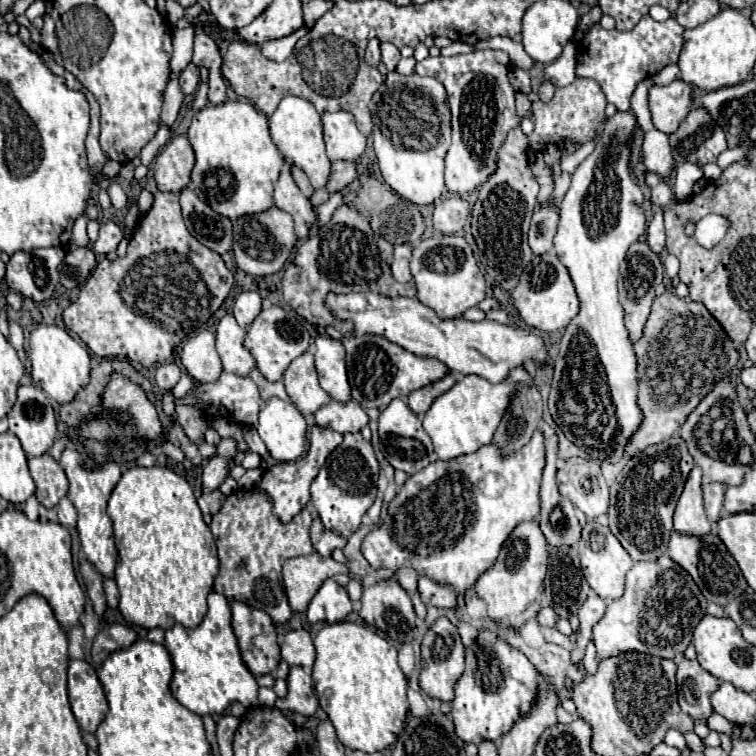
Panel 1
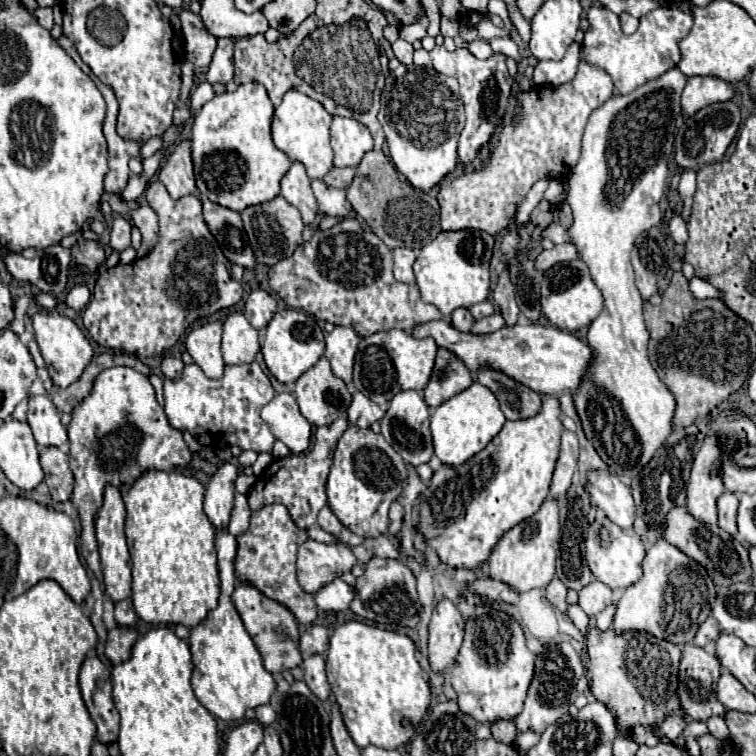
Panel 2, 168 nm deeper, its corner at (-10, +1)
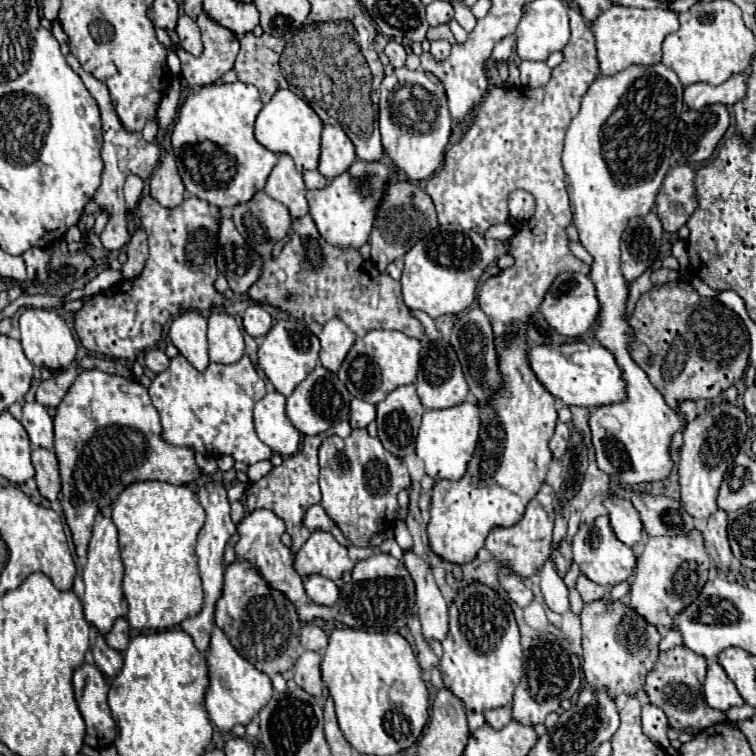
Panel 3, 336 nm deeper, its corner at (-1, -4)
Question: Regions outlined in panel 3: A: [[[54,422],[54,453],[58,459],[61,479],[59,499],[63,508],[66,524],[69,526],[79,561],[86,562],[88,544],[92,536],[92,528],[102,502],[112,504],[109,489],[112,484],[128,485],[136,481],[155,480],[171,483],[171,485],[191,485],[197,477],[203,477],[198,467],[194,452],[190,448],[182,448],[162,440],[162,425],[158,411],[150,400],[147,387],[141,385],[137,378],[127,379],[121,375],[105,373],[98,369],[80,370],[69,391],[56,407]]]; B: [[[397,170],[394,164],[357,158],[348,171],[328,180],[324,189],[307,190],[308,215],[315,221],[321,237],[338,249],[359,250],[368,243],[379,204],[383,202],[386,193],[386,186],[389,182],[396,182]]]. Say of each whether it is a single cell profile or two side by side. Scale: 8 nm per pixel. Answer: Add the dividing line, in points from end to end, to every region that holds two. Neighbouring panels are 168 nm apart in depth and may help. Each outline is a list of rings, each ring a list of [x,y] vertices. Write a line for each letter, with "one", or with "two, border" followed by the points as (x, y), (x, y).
A: one
B: one

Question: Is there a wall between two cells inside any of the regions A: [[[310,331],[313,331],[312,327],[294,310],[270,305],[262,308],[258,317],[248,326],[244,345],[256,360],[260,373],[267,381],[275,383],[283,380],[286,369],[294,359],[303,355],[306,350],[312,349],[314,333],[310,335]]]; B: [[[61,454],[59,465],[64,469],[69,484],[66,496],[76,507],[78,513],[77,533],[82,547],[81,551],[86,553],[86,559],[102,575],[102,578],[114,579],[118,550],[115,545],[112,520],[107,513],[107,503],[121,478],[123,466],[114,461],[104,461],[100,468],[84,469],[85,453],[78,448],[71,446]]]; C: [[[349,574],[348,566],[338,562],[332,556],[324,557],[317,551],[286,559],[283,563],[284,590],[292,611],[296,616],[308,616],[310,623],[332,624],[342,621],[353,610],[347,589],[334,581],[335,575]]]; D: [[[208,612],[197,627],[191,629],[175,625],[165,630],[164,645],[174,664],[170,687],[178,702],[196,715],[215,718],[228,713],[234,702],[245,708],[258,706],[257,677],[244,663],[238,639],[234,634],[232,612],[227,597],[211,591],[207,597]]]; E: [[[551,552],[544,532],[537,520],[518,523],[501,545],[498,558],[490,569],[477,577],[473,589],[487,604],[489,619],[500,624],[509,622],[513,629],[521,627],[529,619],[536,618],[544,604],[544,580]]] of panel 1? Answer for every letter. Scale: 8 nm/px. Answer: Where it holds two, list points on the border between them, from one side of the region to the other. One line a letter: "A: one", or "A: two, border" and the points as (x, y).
A: one
B: one
C: two, border (332, 578), (327, 578), (316, 590), (304, 614)
D: one
E: one

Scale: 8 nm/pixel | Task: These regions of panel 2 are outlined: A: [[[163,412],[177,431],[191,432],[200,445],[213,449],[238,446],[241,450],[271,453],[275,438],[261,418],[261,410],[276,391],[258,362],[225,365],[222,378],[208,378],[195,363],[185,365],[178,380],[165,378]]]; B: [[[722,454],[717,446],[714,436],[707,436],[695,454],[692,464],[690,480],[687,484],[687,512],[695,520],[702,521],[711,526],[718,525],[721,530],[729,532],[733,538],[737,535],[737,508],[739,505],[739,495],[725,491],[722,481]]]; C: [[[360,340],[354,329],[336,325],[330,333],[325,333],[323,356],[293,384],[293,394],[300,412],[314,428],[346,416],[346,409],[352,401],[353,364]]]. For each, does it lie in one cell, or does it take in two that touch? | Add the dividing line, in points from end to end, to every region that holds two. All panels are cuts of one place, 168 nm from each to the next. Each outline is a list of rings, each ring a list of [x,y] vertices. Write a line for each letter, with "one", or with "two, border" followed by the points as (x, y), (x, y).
A: one
B: two, border (724, 490), (717, 497), (716, 501), (717, 524)
C: two, border (323, 355), (329, 363), (331, 371), (351, 388)

